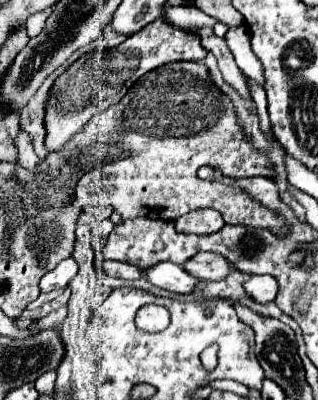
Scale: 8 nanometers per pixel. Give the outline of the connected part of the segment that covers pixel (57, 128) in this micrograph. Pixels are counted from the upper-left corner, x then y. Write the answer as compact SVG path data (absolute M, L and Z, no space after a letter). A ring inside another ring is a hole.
M163 17L155 19L153 23L145 25L145 29L127 37L119 47L99 49L83 55L53 85L45 115L47 149L53 151L57 147L63 147L77 131L85 127L85 123L89 123L89 119L93 119L93 115L119 103L121 97L129 91L129 87L147 71L153 71L173 61L201 61L205 59L205 55L207 51L201 47L197 35L165 23Z

